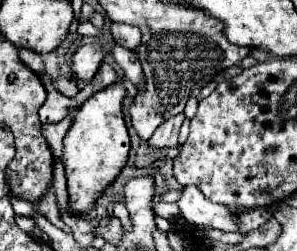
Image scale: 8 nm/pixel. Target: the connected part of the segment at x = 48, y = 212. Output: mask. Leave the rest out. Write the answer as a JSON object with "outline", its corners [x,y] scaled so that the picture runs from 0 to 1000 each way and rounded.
{"outline":[[[165,733],[158,765],[152,765],[152,789],[138,789],[138,805],[118,813],[118,837],[152,861],[178,900],[212,916],[222,928],[239,928],[239,912],[219,900],[212,876],[205,876],[205,853],[199,853],[199,821],[192,821],[192,797],[185,797],[185,773],[178,773],[178,733]]]}

